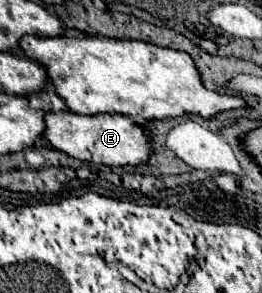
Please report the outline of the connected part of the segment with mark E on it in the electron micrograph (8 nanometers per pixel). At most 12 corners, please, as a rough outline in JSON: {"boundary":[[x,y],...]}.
{"boundary":[[46,112],[44,140],[72,158],[136,166],[144,128],[120,114]]}

